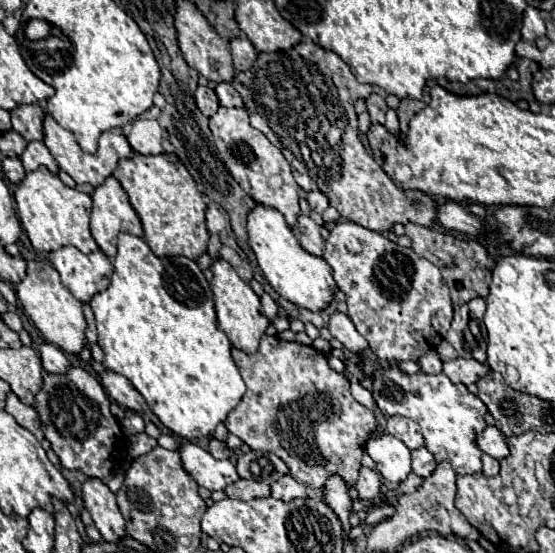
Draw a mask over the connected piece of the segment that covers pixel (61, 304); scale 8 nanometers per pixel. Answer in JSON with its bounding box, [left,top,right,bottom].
[16,260,86,354]

